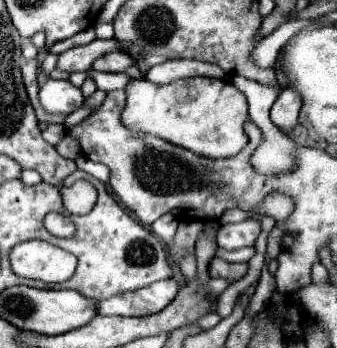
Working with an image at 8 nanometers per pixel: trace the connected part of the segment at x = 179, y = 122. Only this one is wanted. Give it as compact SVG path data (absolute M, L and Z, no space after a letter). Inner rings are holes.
M196 76L196 78L176 80L176 82L160 86L160 84L152 84L146 78L140 78L140 80L128 82L126 96L128 96L128 102L122 112L122 124L136 134L152 134L174 146L186 148L206 158L232 158L248 144L248 136L244 134L244 128L242 128L244 122L248 120L246 98L240 90L236 90L236 86L232 86L230 80L214 80L206 76Z

